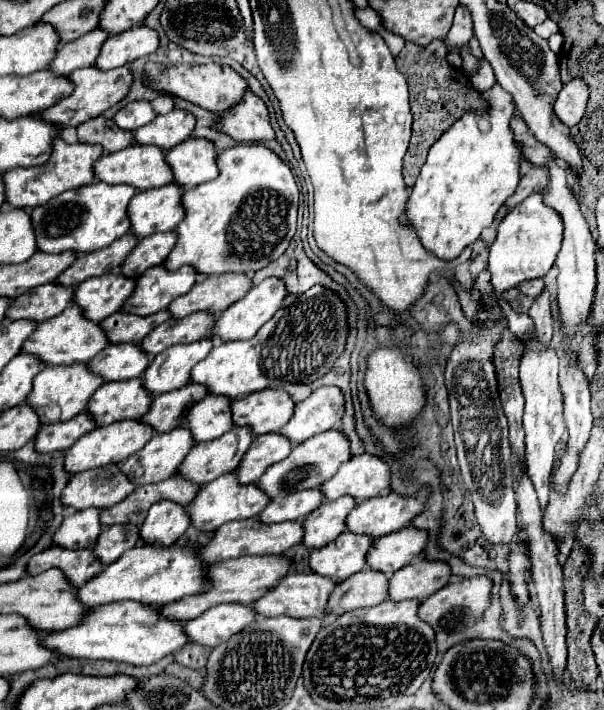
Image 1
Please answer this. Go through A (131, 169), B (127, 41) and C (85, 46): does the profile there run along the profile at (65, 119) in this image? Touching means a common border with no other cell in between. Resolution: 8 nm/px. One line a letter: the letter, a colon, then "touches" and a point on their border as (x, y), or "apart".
A: apart
B: touches (109, 69)
C: touches (79, 68)

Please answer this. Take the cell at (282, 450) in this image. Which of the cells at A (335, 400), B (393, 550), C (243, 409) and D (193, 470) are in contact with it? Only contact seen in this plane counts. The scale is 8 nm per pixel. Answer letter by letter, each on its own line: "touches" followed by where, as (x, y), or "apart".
A: touches (286, 438)
B: apart
C: touches (265, 433)
D: touches (243, 454)

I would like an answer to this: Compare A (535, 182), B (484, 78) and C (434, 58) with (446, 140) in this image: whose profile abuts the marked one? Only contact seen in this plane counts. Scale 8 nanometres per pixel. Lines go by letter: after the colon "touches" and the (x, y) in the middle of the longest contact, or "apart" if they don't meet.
A: touches (513, 191)
B: touches (488, 88)
C: touches (447, 129)

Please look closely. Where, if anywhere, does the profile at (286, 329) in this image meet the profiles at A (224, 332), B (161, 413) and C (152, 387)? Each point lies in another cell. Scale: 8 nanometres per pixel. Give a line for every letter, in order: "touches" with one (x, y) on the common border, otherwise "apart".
A: touches (260, 326)
B: touches (200, 385)
C: touches (197, 363)

